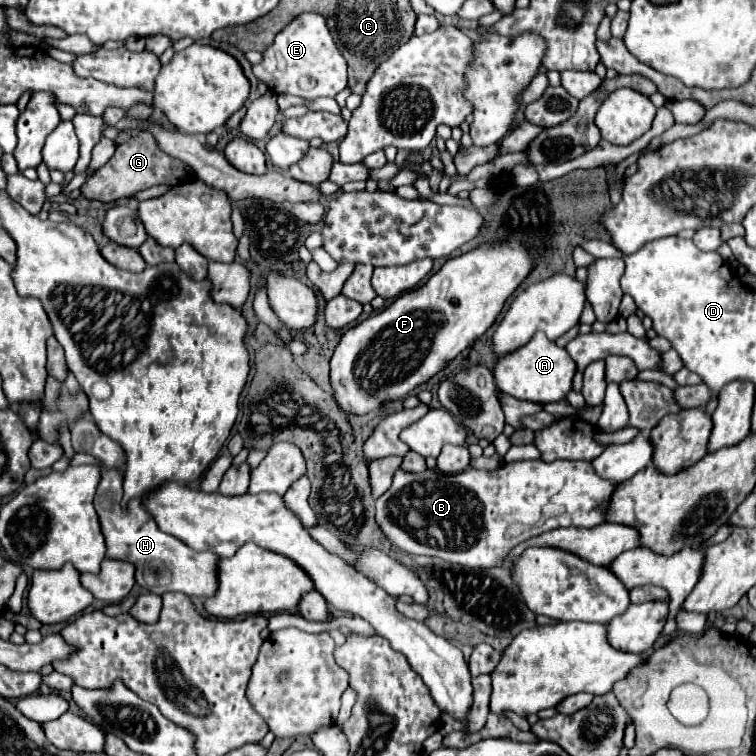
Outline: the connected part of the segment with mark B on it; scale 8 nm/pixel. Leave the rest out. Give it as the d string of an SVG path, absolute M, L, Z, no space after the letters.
M537 459L537 461L513 461L513 463L503 463L501 467L497 467L493 471L465 469L465 471L455 473L455 475L445 475L441 471L435 471L435 469L427 469L423 473L407 473L407 471L399 469L393 477L393 485L389 487L389 491L385 491L375 501L375 521L377 521L377 527L381 529L381 533L389 539L389 543L395 545L397 549L405 551L405 553L437 557L437 559L443 559L447 563L469 565L469 567L495 567L495 565L503 565L505 553L509 549L513 549L521 541L527 541L529 537L541 535L545 531L553 531L557 527L593 527L597 523L603 523L605 521L603 511L605 511L605 505L607 505L611 493L613 493L613 483L597 477L597 473L593 471L589 461L551 461L551 463L545 463L541 459Z

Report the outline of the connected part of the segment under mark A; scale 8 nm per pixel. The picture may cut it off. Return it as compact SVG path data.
M535 333L527 345L519 347L509 355L499 357L493 369L493 375L503 393L509 393L517 399L525 399L533 403L557 403L557 401L563 401L567 393L573 389L575 371L577 371L577 365L563 347L547 339L543 333Z

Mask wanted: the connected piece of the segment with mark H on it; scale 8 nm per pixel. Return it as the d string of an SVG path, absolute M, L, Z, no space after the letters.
M103 469L101 483L97 487L97 497L95 497L95 509L107 541L107 557L133 563L137 567L135 571L137 583L147 587L151 593L165 595L169 591L181 591L185 595L201 597L201 599L213 597L219 587L219 579L217 579L219 557L215 553L201 553L189 549L189 545L185 545L181 539L163 533L137 499L131 499L133 503L123 507L121 481L123 479L119 471Z

